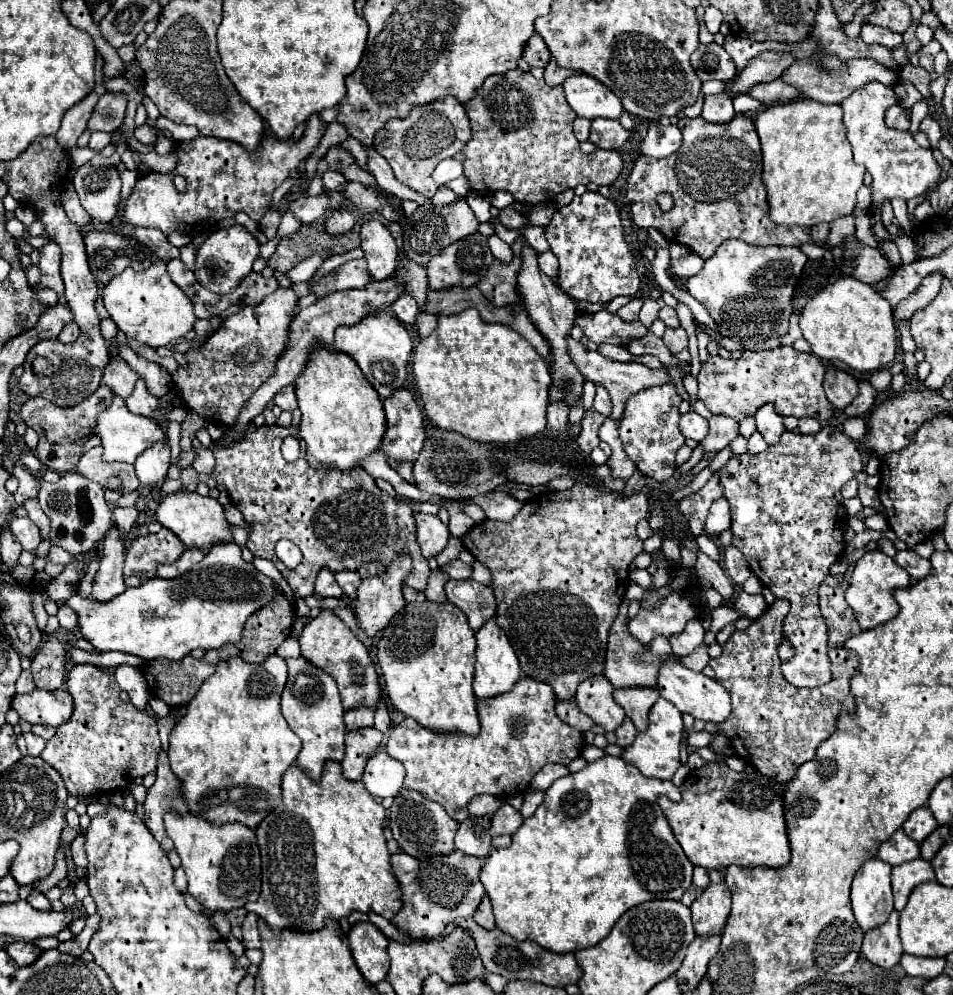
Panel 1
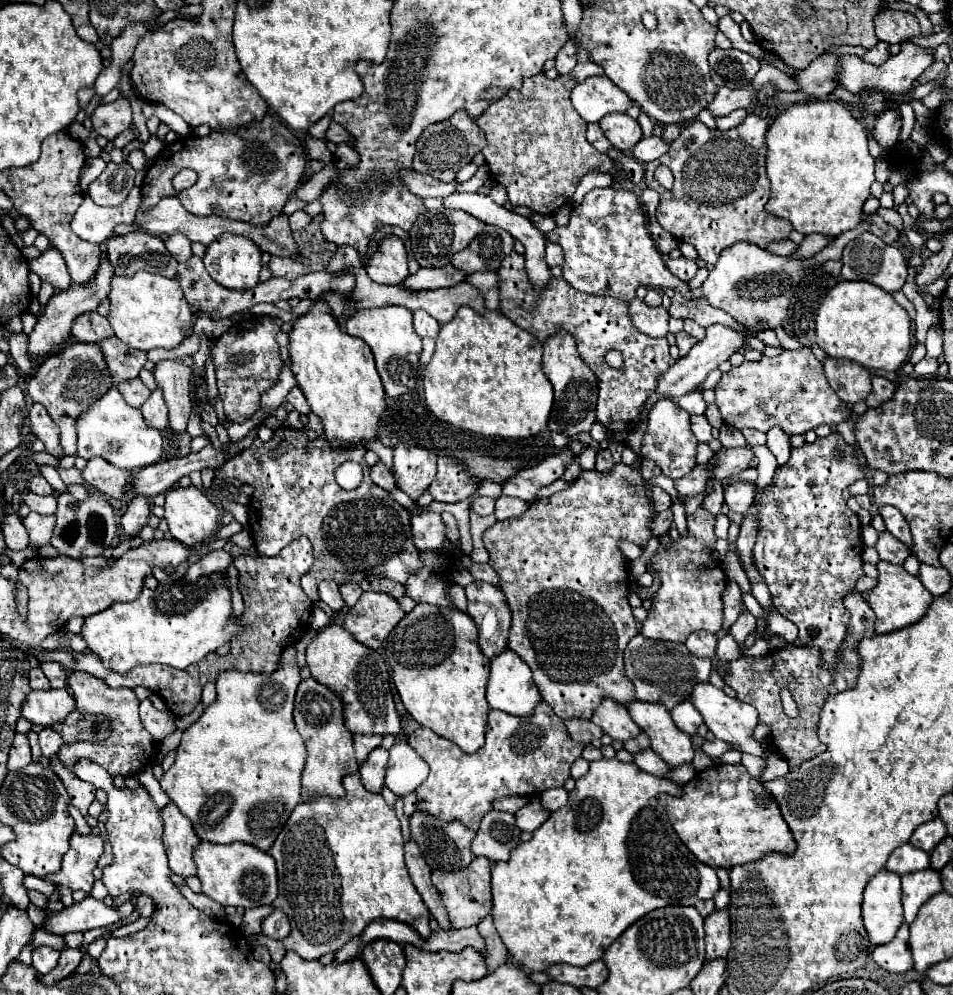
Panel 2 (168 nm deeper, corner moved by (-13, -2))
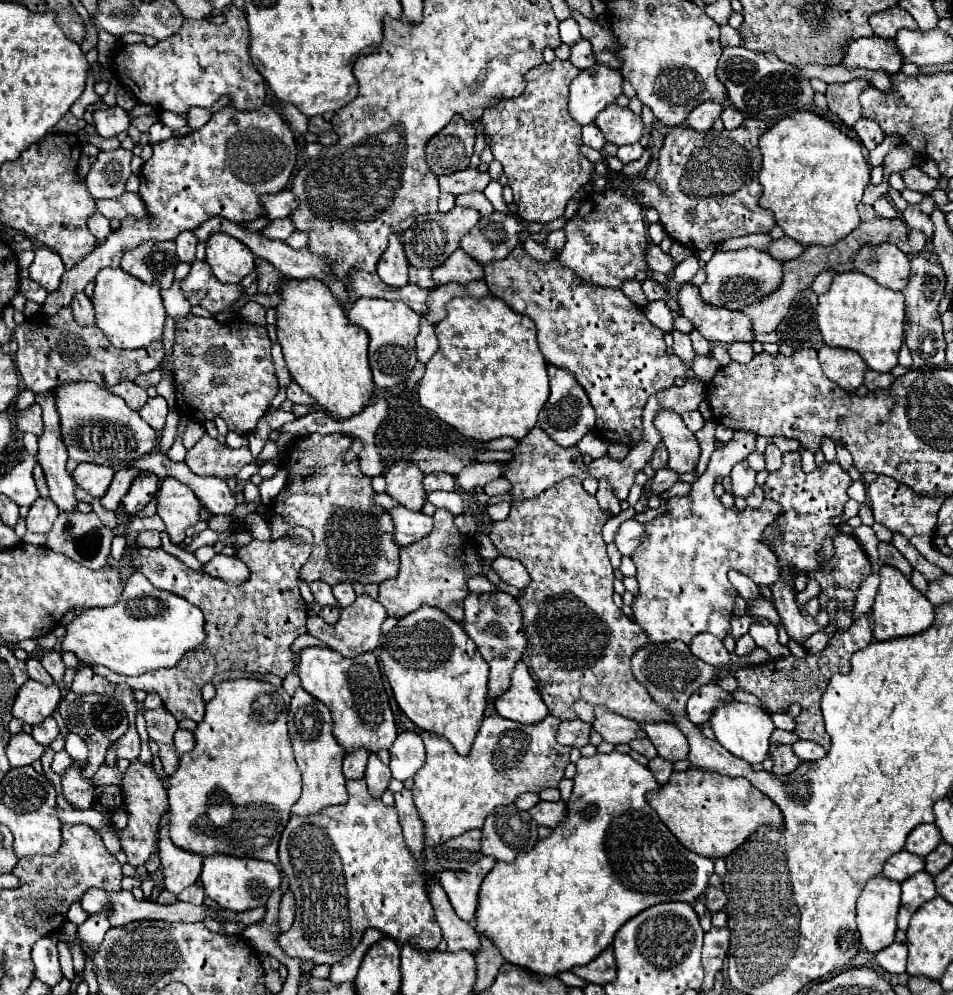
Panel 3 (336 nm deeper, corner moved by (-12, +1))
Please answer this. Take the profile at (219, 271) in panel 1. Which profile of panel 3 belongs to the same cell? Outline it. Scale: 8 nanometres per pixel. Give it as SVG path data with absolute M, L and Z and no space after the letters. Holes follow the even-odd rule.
M219 232L207 240L207 264L219 282L239 284L255 270L255 256L233 236Z

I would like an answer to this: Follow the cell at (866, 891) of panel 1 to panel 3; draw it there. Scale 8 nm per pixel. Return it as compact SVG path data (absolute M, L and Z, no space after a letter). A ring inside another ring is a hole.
M875 876L865 884L857 900L857 928L867 952L875 954L893 942L899 902L901 888L897 882Z

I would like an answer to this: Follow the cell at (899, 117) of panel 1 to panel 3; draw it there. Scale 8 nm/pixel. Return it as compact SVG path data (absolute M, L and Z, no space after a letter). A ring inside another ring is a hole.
M861 118L861 120L853 126L853 130L857 132L861 144L863 144L867 150L875 148L875 146L881 144L883 138L885 138L883 132L881 132L881 128L879 128L879 124L873 122L873 120L867 120L867 118Z

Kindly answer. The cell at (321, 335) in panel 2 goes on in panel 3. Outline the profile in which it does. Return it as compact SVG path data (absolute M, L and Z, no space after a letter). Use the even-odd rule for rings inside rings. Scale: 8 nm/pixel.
M285 280L281 284L283 302L275 306L277 310L277 342L283 348L283 356L293 380L311 396L315 402L327 410L337 420L347 420L359 414L373 396L373 376L367 362L367 332L361 326L349 324L343 306L335 300L321 280Z

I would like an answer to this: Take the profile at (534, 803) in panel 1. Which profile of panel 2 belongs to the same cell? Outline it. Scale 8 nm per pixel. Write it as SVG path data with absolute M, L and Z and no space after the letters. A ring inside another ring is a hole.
M554 787L554 789L546 791L546 793L542 793L542 795L540 795L540 801L542 801L542 805L544 805L546 811L554 813L554 811L558 811L560 807L566 805L566 801L568 801L568 791L566 791L564 787L560 787L560 789Z

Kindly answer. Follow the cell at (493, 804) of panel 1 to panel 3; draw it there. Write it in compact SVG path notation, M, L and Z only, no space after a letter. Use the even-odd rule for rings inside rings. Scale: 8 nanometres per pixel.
M521 794L521 796L517 798L515 806L521 808L521 810L531 810L537 802L539 802L539 794Z

